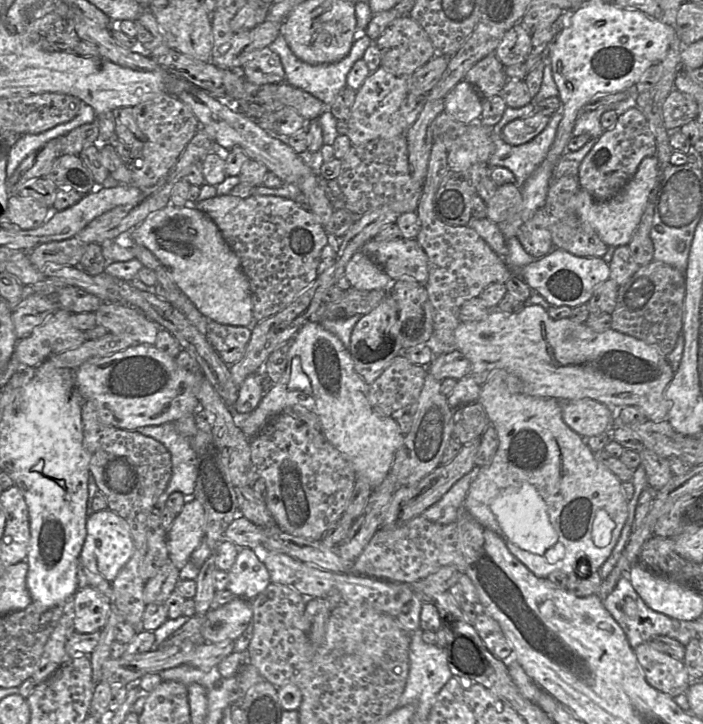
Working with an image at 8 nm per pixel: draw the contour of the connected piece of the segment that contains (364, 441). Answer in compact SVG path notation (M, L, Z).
M309 321L291 340L288 364L281 380L269 386L253 412L238 418L239 425L245 436L251 440L277 415L284 413L287 408L300 405L317 416L326 439L351 463L357 478L366 480L374 489L389 475L395 453L403 444L404 435L399 430L396 418L383 415L372 407L369 389L370 385L356 372L350 351L342 341L325 330L321 323Z

